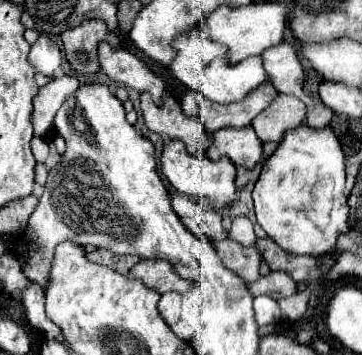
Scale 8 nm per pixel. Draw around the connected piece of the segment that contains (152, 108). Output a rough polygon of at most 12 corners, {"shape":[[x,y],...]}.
{"shape":[[142,92],[148,130],[182,140],[188,152],[206,156],[210,138],[202,124],[182,114],[166,94],[156,106]]}

